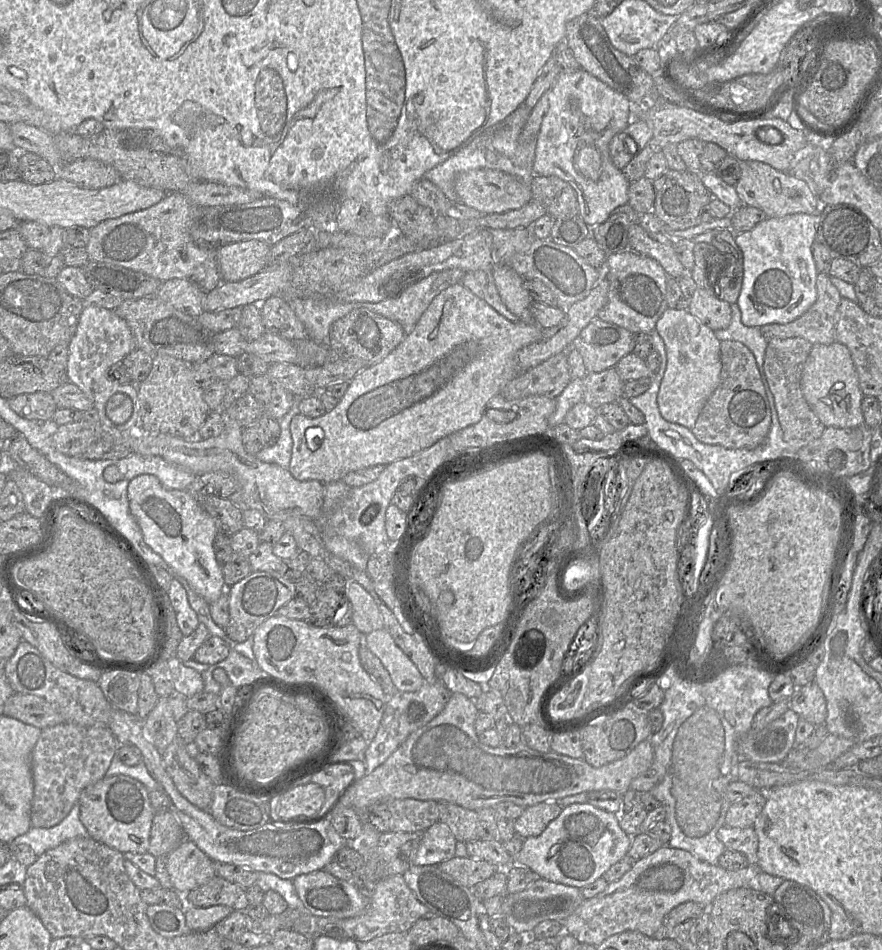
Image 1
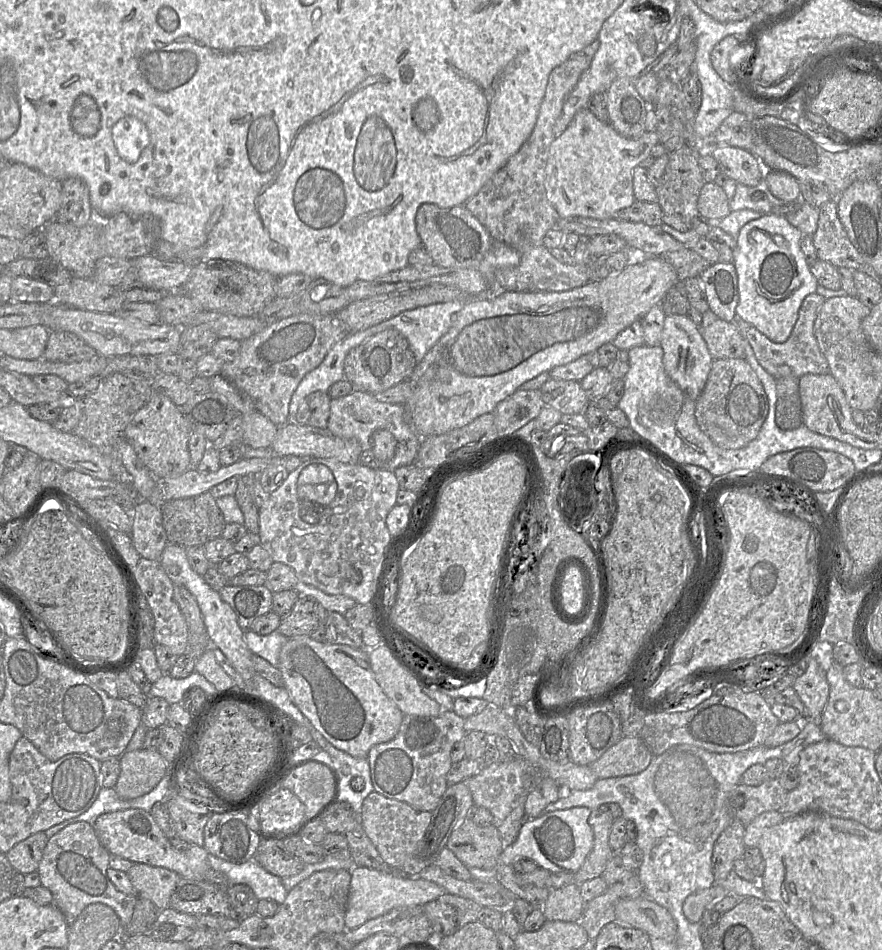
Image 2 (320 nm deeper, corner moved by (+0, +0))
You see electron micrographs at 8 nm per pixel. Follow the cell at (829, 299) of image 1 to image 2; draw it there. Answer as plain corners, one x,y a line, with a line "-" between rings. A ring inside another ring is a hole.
818,293
809,294
799,310
798,320
790,337
783,343
775,343
759,332
753,325
736,317
734,321
740,333
748,341
759,364
775,379
784,377
801,378
806,374
828,374
829,365
821,353
814,335
814,323
825,298

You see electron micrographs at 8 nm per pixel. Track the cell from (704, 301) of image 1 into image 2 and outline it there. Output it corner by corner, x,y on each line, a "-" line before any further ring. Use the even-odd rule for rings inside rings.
717,319
701,332
713,360
744,358
744,337
735,322

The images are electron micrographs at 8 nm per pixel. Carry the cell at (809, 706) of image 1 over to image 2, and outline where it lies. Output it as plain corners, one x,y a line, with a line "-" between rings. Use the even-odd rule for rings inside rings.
811,658
805,673
796,678
792,687
805,705
807,720
818,720
830,693
824,668

